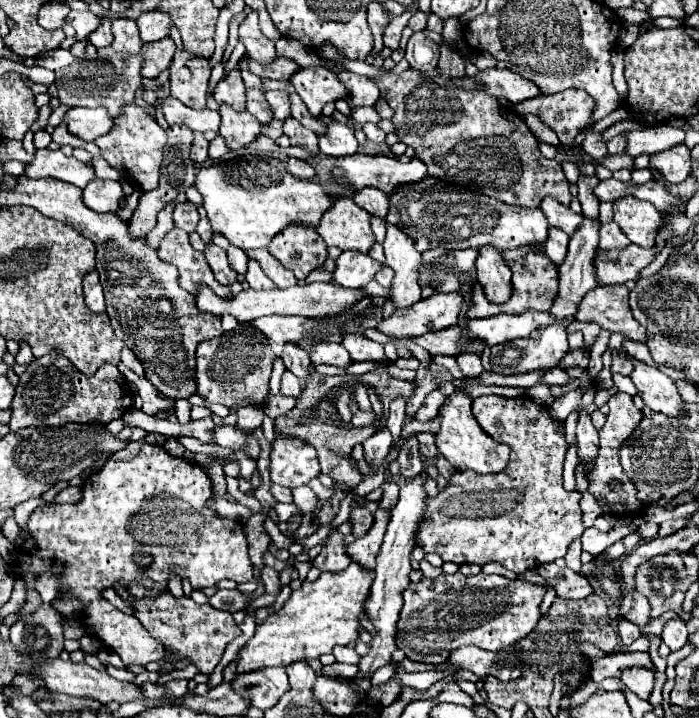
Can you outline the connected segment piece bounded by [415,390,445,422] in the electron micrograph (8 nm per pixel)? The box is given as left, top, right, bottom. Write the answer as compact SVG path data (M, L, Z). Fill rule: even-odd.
M433 390L433 392L423 400L421 408L417 410L415 420L419 420L419 422L427 422L427 420L435 418L435 414L437 414L439 408L443 406L443 402L445 402L445 396L443 396L439 390Z

